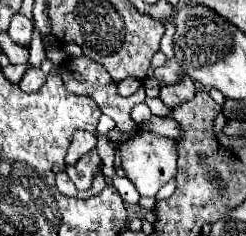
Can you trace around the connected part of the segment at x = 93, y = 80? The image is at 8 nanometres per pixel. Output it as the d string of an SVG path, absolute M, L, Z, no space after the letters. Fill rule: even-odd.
M81 56L81 58L75 58L75 60L67 60L61 64L61 74L63 74L63 82L67 86L67 90L75 92L75 94L85 94L89 98L95 100L95 104L101 108L103 114L111 116L117 124L119 130L125 130L125 132L131 132L133 128L137 128L137 124L131 120L131 108L137 104L137 102L143 102L145 100L145 88L139 88L133 96L129 98L123 98L117 94L117 86L115 82L111 82L111 76L107 74L107 70L103 70L103 66L99 66L97 62L91 62L91 58L87 56Z

